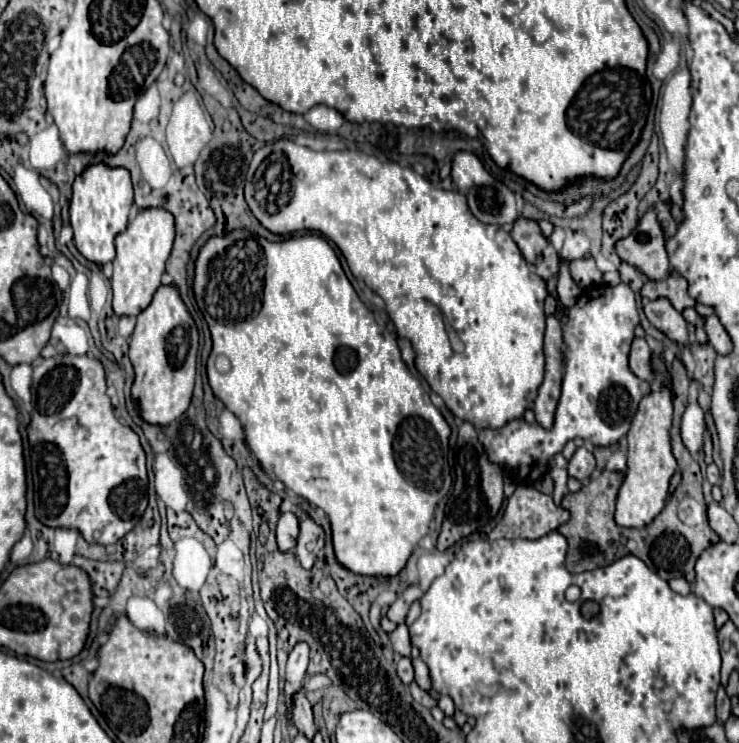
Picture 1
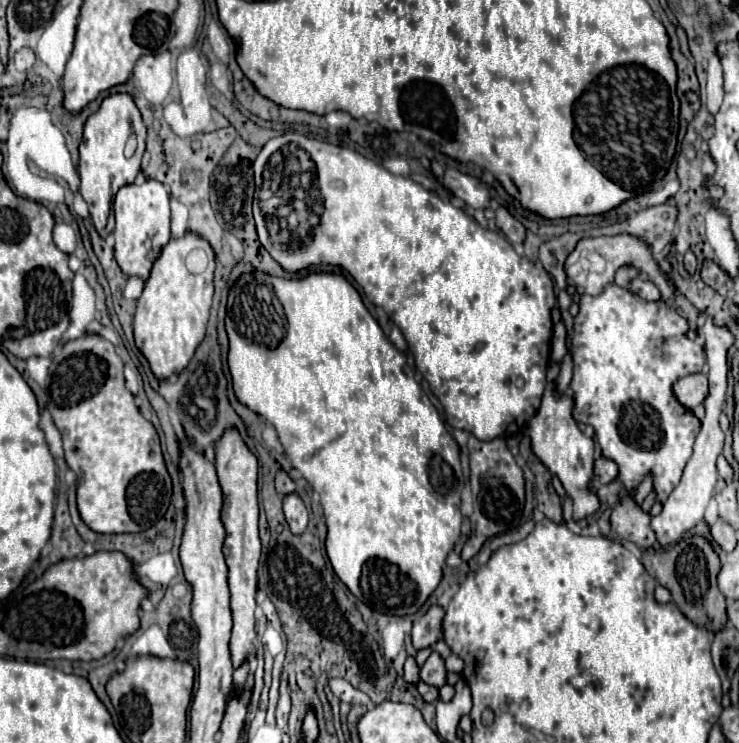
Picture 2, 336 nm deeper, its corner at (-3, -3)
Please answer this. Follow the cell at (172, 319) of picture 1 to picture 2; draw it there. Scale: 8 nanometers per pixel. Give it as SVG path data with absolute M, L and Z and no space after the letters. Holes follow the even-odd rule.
M190 233L182 239L170 239L162 249L160 259L154 263L150 279L138 299L134 315L134 343L148 359L158 381L168 381L172 375L180 375L200 347L214 295L212 273L214 253L210 245L202 237Z

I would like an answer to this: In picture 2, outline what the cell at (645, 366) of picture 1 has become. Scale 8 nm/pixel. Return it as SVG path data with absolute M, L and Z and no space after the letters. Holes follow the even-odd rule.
M692 373L686 375L684 379L678 379L672 385L674 397L678 399L678 403L682 403L688 409L694 409L696 405L700 405L708 393L708 379L702 373Z

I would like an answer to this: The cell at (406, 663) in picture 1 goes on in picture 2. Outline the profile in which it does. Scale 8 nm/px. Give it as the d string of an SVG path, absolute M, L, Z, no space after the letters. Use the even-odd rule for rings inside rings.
M434 651L426 663L420 667L420 681L434 685L434 687L442 687L446 683L446 669L444 669L444 659Z

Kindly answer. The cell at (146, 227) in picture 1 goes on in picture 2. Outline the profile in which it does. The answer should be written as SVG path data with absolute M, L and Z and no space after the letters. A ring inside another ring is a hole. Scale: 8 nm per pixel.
M146 179L142 185L122 187L114 199L114 213L116 263L128 277L140 277L142 281L148 281L152 263L160 257L162 247L170 241L170 193L162 183L154 179Z

